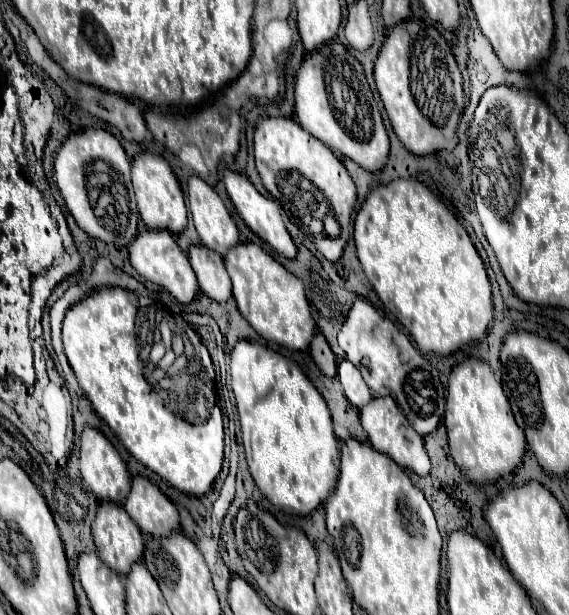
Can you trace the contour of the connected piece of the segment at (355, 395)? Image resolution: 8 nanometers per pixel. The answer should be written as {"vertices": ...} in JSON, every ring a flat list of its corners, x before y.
{"vertices":[[346,358,340,360,338,364,338,380,344,388,344,396,348,398,348,402,356,408,364,406,368,400,372,400,372,392,366,386,366,382,362,380,360,372,356,372,358,368,354,364,350,364]]}

